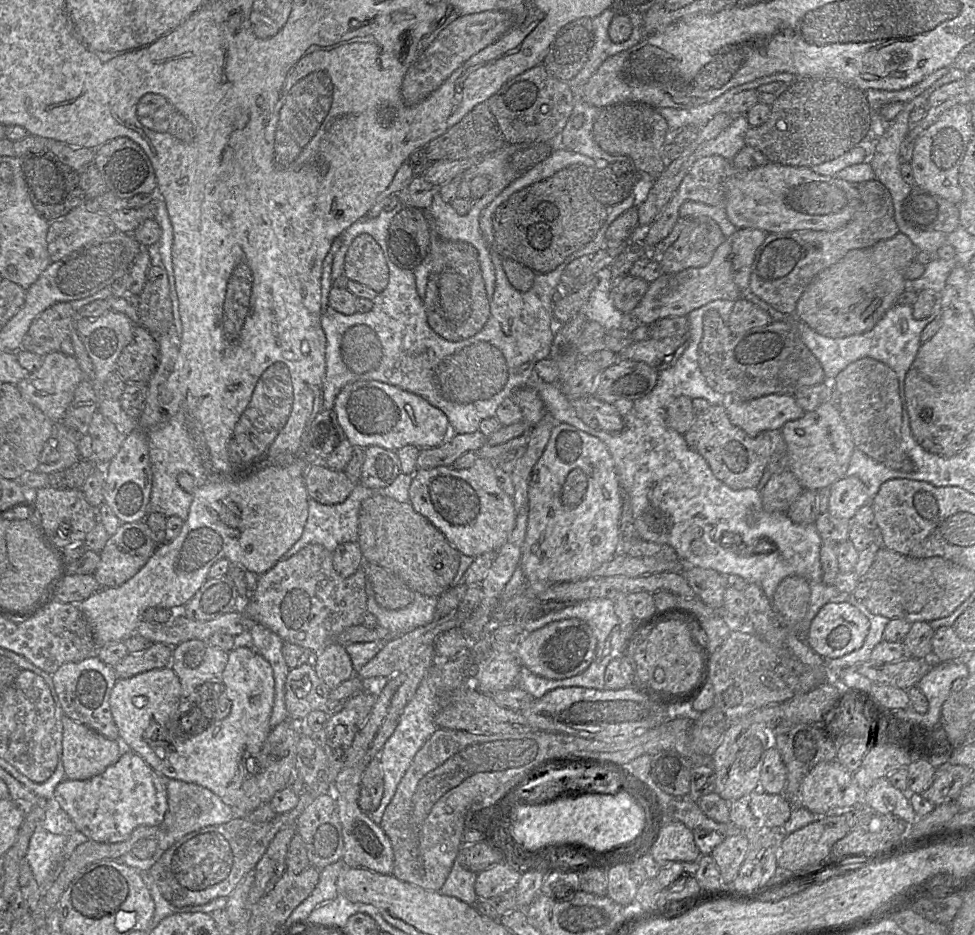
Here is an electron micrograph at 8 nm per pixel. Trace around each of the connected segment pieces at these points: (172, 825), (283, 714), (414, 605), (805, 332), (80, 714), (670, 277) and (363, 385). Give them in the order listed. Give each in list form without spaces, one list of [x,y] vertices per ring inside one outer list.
[[[167,780],[168,809],[164,820],[158,827],[156,840],[158,847],[154,855],[147,860],[139,860],[127,853],[119,861],[139,872],[148,872],[162,854],[185,835],[208,826],[216,826],[229,822],[236,817],[236,811],[222,802],[212,791],[193,783],[178,780]]]
[[[245,619],[245,630],[234,636],[235,647],[254,649],[271,665],[275,681],[275,697],[270,717],[272,728],[288,719],[285,705],[285,682],[290,668],[283,657],[284,641],[266,626]]]
[[[366,578],[367,612],[373,614],[378,621],[379,634],[385,641],[398,638],[417,627],[427,625],[435,619],[437,597],[427,596],[413,601],[402,609],[389,610],[380,606],[374,597],[373,589]]]
[[[938,297],[930,316],[926,319],[916,320],[913,317],[912,306],[895,304],[870,331],[846,337],[823,336],[799,320],[800,336],[803,343],[818,360],[824,372],[825,381],[832,381],[849,364],[862,358],[872,358],[886,364],[897,375],[899,399],[903,406],[905,403],[904,378],[918,354],[921,333],[929,322],[940,315]]]
[[[96,654],[80,661],[62,664],[52,675],[53,685],[64,714],[101,736],[119,741],[118,728],[110,710],[110,694],[117,681],[114,668],[104,664]]]
[[[726,238],[716,249],[710,262],[697,268],[687,268],[673,274],[661,274],[650,282],[645,295],[631,312],[643,325],[651,325],[658,320],[687,316],[691,311],[714,300],[736,301],[742,297],[742,291],[734,283],[731,271],[731,244]]]
[[[358,381],[345,386],[337,395],[334,411],[352,446],[380,446],[398,451],[413,445],[435,448],[447,440],[451,426],[447,416],[424,398],[379,381]]]

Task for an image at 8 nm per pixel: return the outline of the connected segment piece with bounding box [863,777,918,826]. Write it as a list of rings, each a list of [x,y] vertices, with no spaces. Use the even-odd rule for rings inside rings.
[[[887,777],[877,779],[863,792],[863,801],[882,814],[891,814],[913,826],[917,821],[907,792],[895,788]]]

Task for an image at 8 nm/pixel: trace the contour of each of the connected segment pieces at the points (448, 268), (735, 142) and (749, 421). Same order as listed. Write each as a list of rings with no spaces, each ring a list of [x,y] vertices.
[[[424,210],[429,222],[431,271],[428,276],[423,305],[427,323],[440,337],[460,342],[477,334],[490,315],[490,301],[478,262],[478,252],[466,242],[442,239],[436,230],[430,211]]]
[[[746,114],[738,115],[730,126],[721,131],[714,139],[708,140],[696,149],[696,159],[720,155],[732,162],[736,154],[744,147],[744,137],[749,129]]]
[[[728,393],[723,395],[721,405],[726,409],[731,423],[752,437],[763,431],[781,431],[785,423],[800,418],[804,413],[794,395],[770,394],[756,399],[744,399]]]

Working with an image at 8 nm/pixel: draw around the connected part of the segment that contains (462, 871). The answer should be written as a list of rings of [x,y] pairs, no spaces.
[[[455,860],[445,883],[439,891],[469,905],[475,905],[479,900],[475,892],[477,874],[466,869],[460,861]]]

